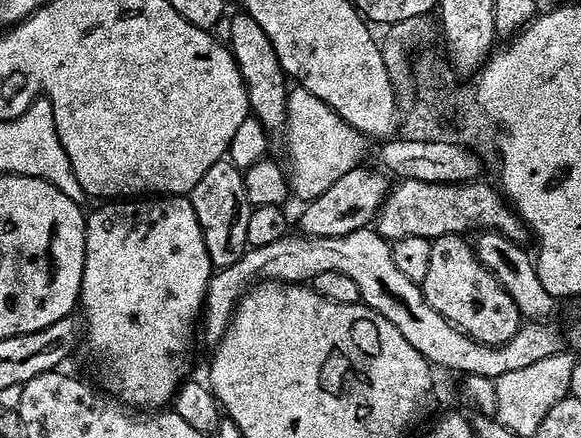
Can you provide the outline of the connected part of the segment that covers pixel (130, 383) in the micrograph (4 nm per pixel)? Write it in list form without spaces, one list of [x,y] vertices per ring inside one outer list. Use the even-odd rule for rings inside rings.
[[[184,195],[133,197],[128,201],[105,201],[97,206],[101,207],[85,216],[85,256],[79,296],[79,315],[81,311],[85,318],[83,339],[101,358],[104,390],[114,400],[130,408],[161,409],[187,378],[185,358],[193,343],[193,326],[196,323],[198,326],[215,268],[209,260],[192,198]]]

